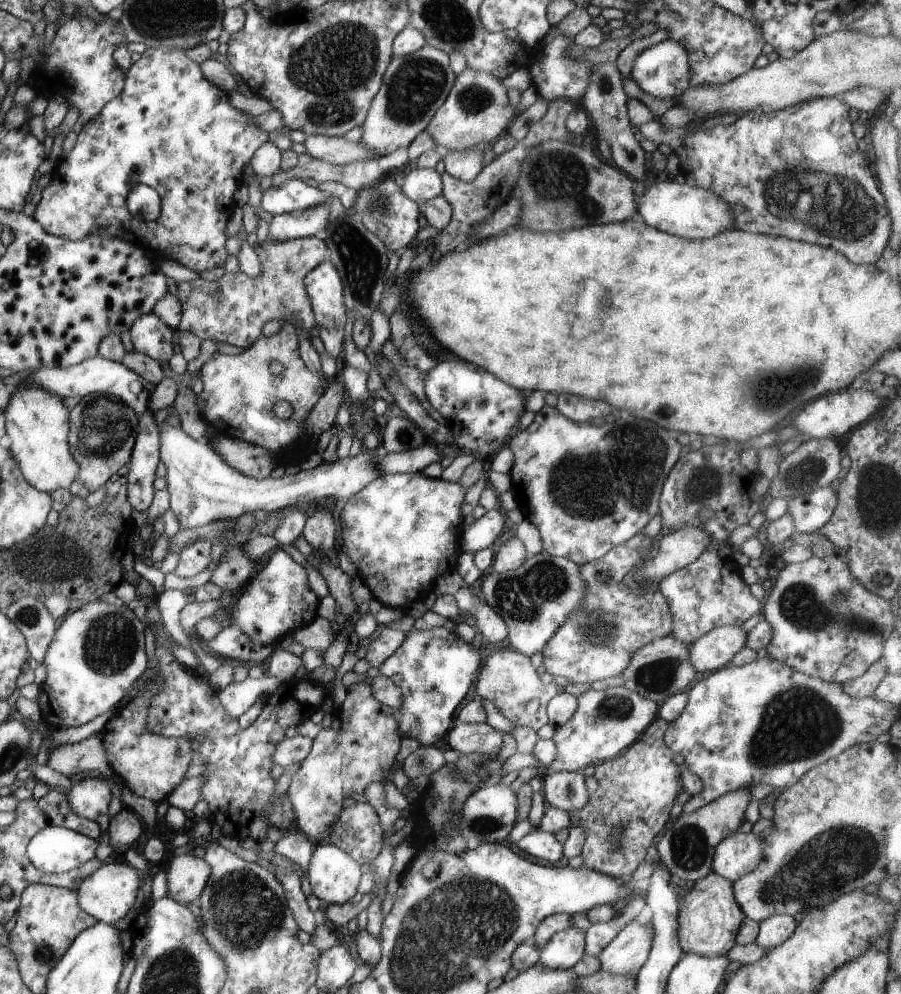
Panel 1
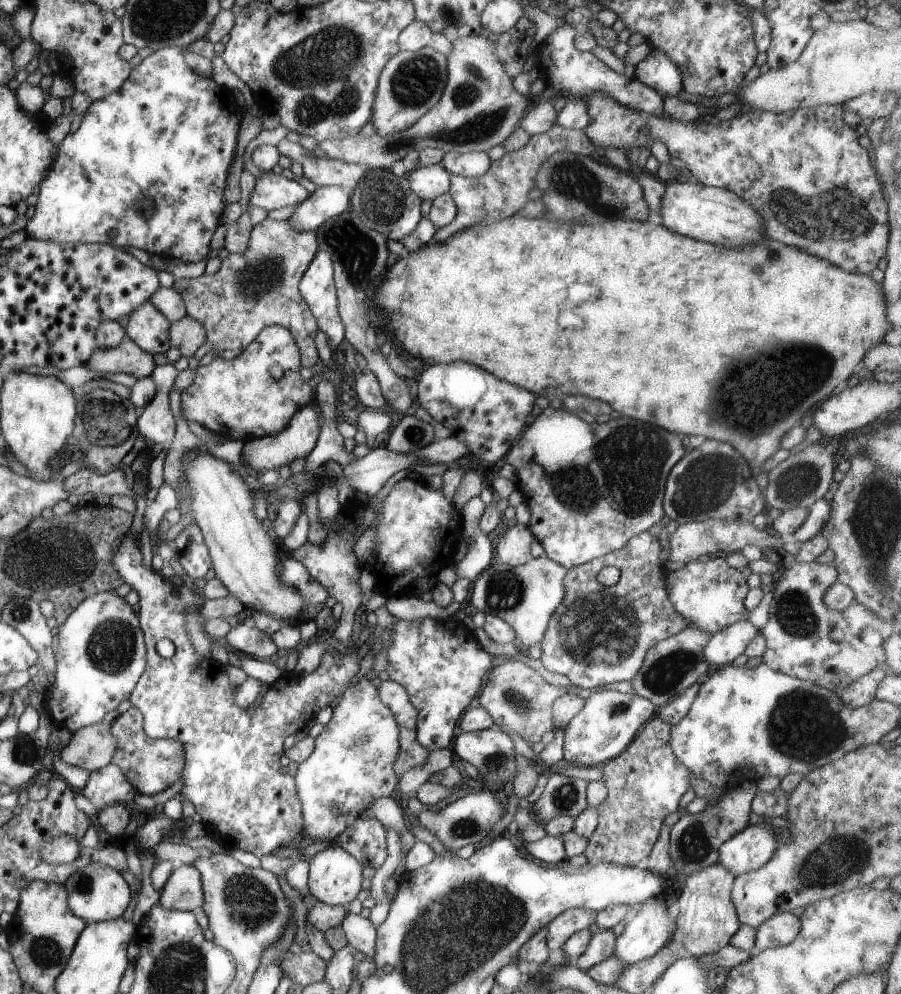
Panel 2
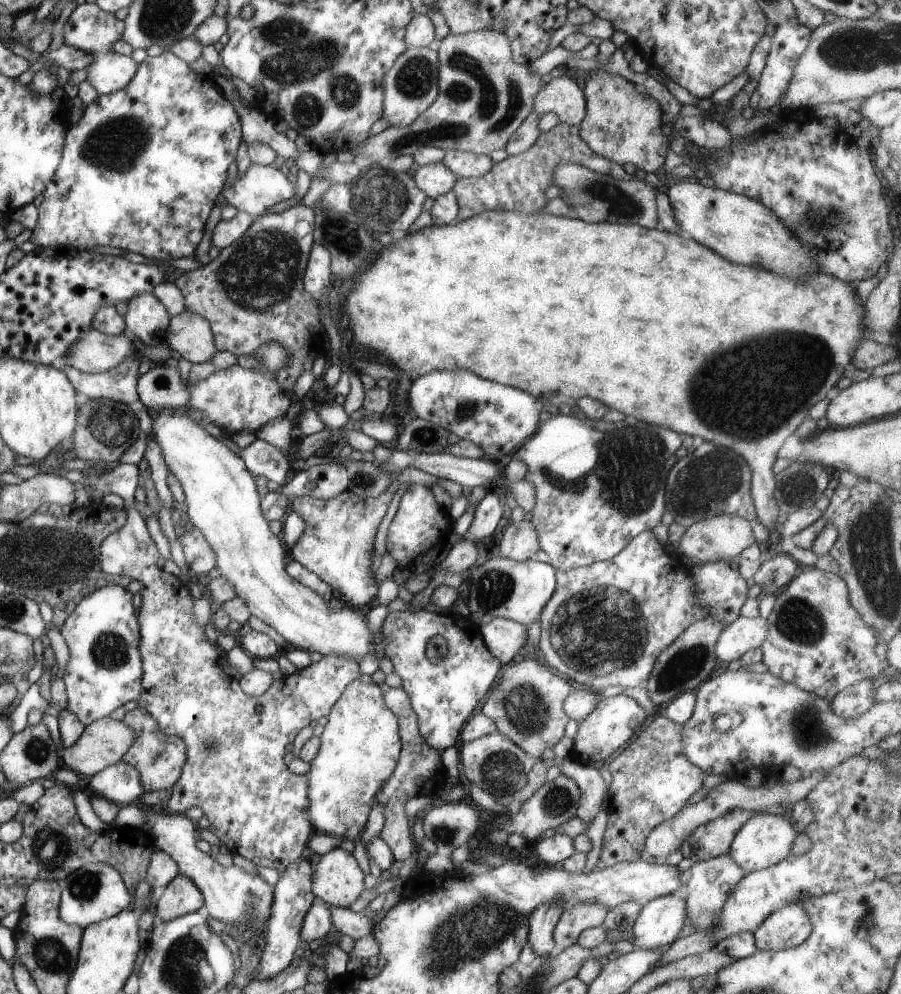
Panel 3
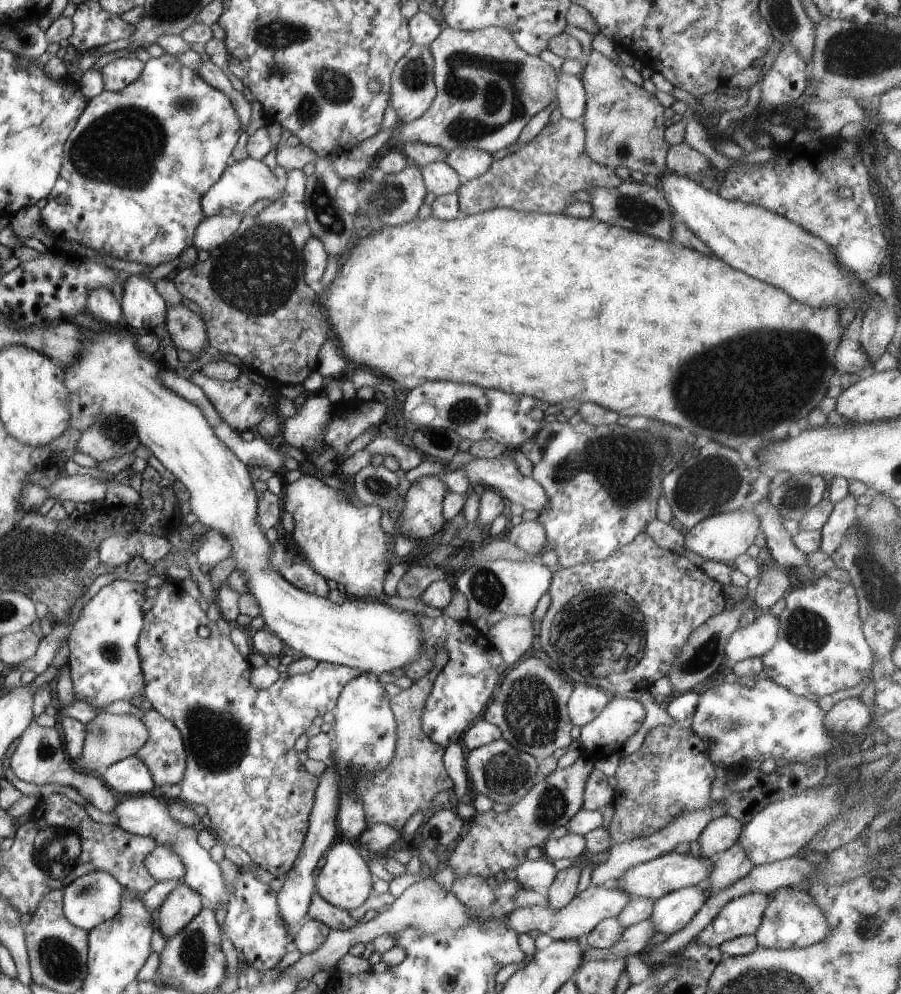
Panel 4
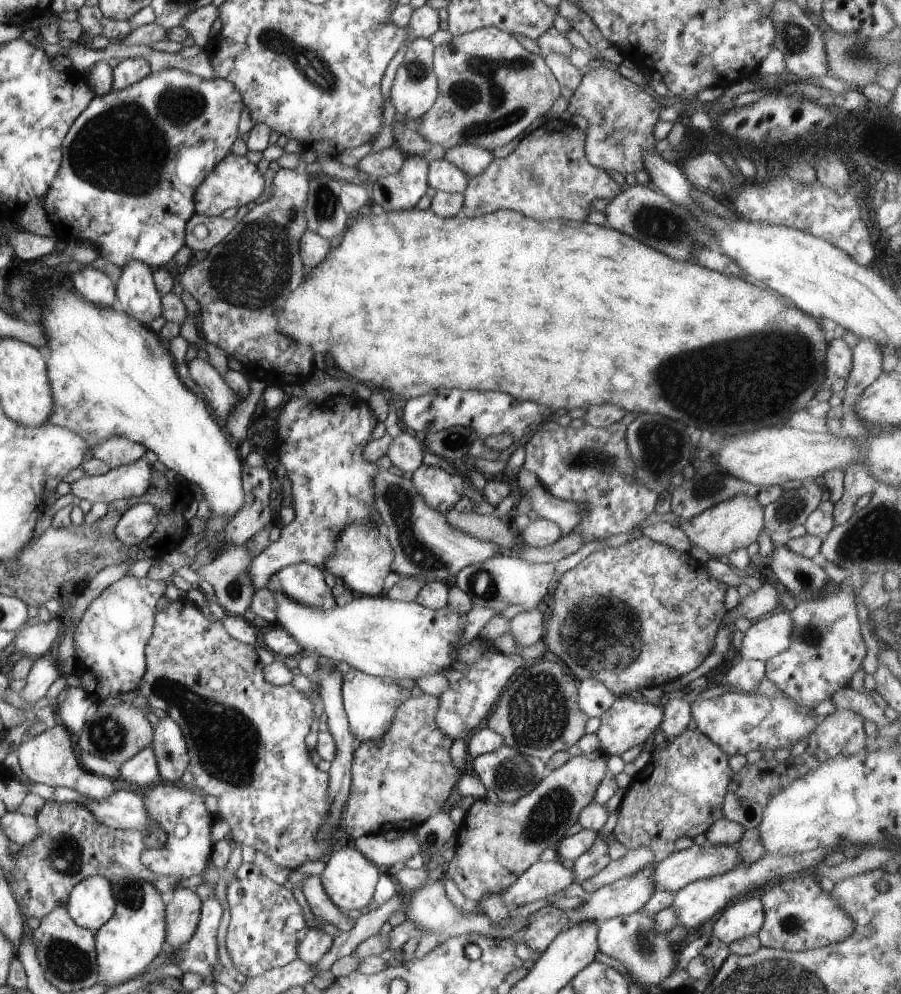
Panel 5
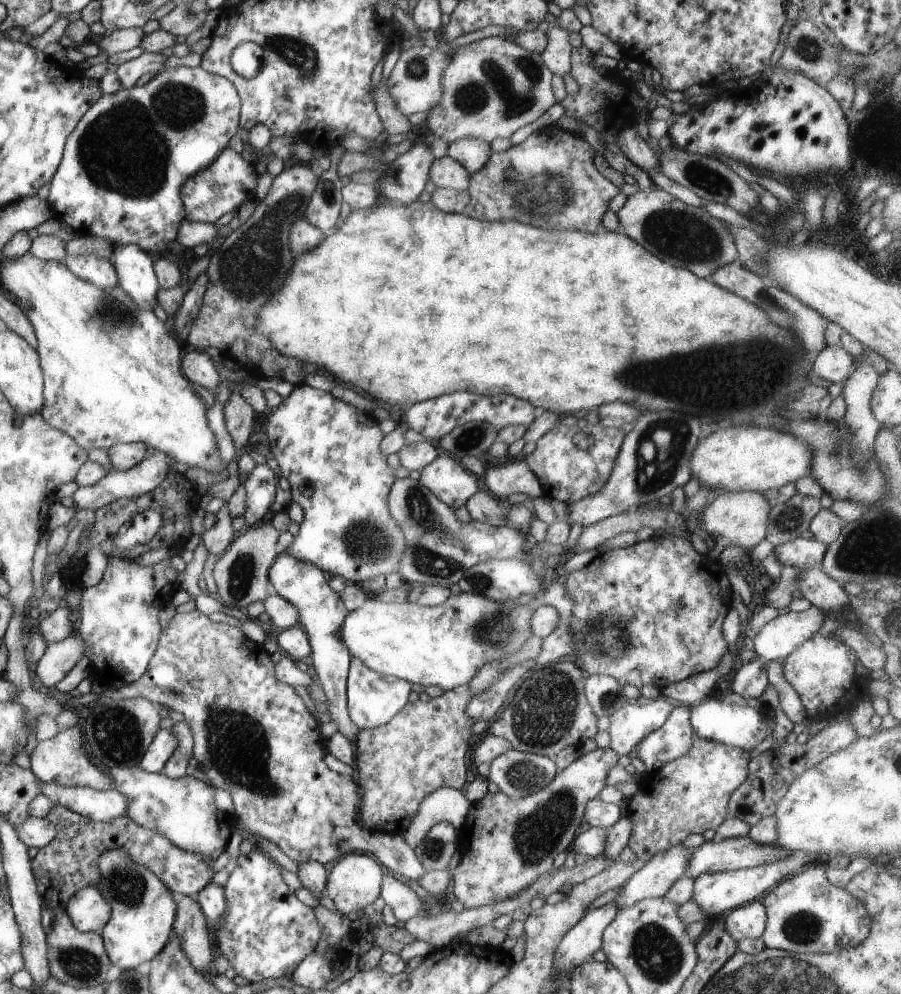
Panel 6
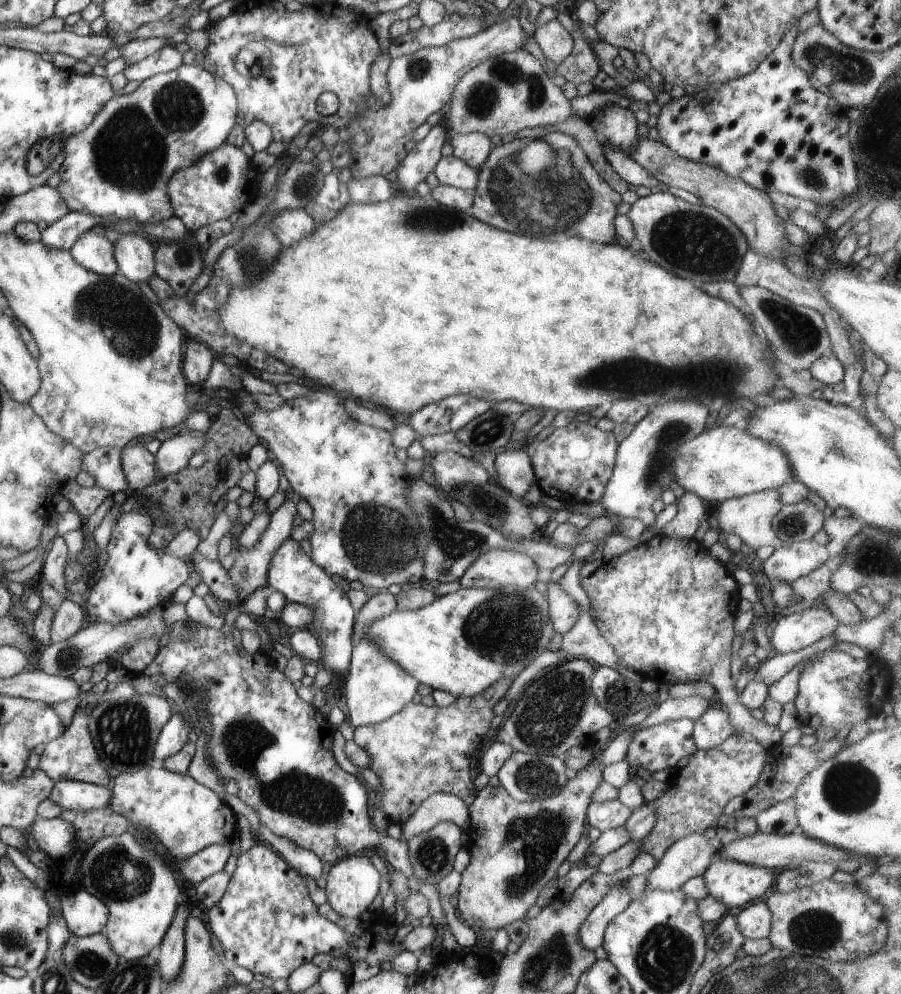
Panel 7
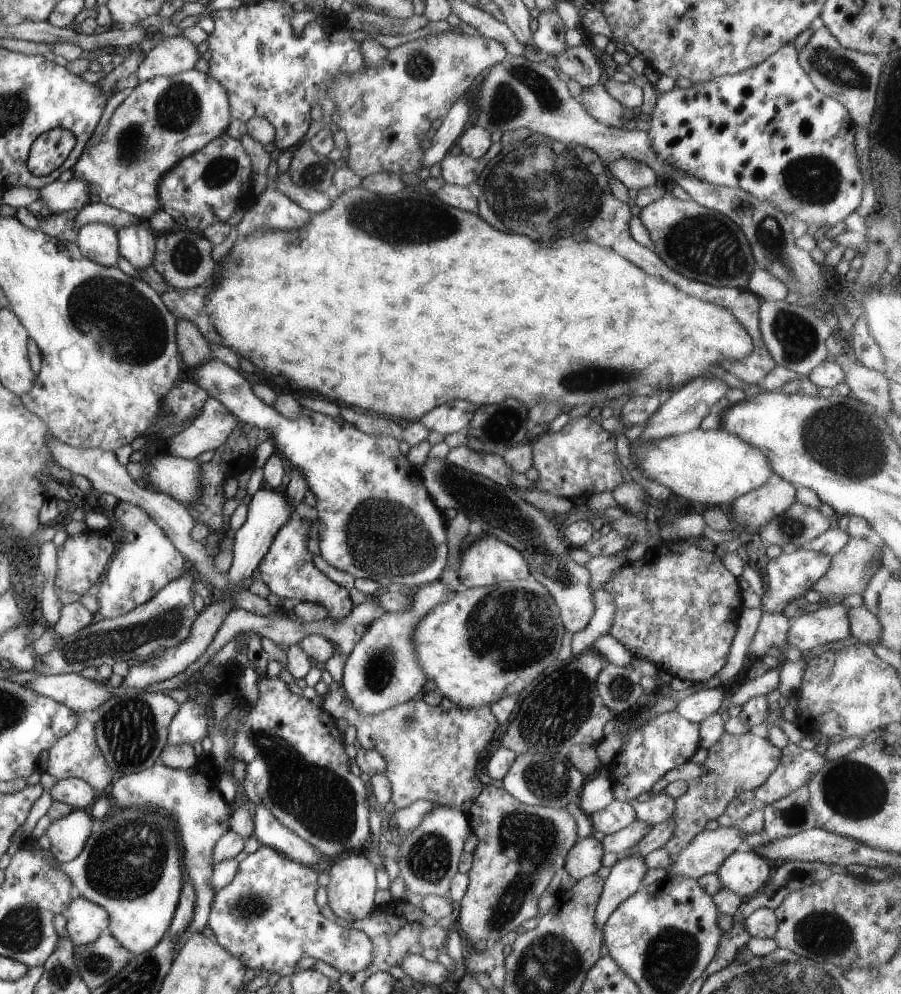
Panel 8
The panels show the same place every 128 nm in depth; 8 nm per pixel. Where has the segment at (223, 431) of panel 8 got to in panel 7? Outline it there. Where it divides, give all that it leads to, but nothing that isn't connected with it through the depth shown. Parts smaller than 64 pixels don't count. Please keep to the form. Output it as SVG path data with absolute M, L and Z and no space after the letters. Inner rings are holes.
M199 431L184 432L162 442L154 455L158 481L187 467L190 458L204 448L206 434L207 432Z

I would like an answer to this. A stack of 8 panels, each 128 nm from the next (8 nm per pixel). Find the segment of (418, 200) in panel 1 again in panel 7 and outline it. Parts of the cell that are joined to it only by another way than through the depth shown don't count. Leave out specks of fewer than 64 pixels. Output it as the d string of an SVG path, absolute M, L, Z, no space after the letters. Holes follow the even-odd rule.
M453 155L441 157L434 173L442 185L473 192L477 184L478 171Z

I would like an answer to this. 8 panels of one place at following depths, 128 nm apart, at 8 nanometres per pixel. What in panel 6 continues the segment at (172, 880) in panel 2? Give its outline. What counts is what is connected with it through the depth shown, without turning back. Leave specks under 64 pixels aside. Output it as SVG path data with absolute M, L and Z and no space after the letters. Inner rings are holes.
M186 896L177 903L177 915L173 926L173 934L179 938L181 947L190 959L191 965L197 971L214 973L214 956L212 956L212 944L208 936L209 926L205 920L205 914L200 908L195 896Z

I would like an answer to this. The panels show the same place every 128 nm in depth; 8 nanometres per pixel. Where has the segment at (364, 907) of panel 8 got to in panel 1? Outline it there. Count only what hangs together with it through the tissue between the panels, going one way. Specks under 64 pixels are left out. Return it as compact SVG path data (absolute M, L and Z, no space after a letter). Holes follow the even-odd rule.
M320 842L304 871L306 888L322 905L348 902L357 892L362 876L360 867L345 850L330 842Z

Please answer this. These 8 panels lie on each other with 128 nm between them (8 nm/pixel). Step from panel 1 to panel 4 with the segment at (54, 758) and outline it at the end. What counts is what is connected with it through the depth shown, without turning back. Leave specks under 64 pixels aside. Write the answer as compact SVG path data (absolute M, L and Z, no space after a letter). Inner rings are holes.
M100 713L86 725L85 743L82 754L75 759L80 768L86 770L105 770L122 759L136 755L137 752L147 743L149 737L148 727L142 719L131 714Z

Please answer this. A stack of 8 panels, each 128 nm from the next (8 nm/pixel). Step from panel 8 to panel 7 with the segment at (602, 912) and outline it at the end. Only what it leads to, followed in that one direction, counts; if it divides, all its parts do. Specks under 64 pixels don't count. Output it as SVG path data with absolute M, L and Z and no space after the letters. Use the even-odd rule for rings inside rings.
M624 883L616 884L606 896L591 912L588 918L584 920L584 924L578 930L578 940L580 946L584 946L586 950L596 951L601 947L604 941L605 931L608 924L624 912L632 903L630 892L624 888Z

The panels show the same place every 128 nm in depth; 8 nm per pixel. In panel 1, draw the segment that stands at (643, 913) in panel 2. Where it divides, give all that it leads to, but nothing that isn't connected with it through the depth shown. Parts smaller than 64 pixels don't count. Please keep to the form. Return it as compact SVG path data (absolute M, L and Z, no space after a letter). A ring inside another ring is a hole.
M636 919L632 920L599 954L601 970L608 971L613 975L634 975L636 977L642 965L648 960L649 952L653 947L654 935L655 930L651 922L642 924Z

